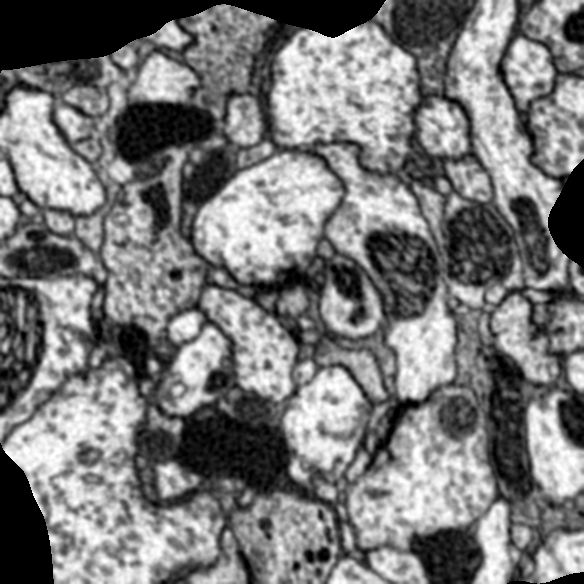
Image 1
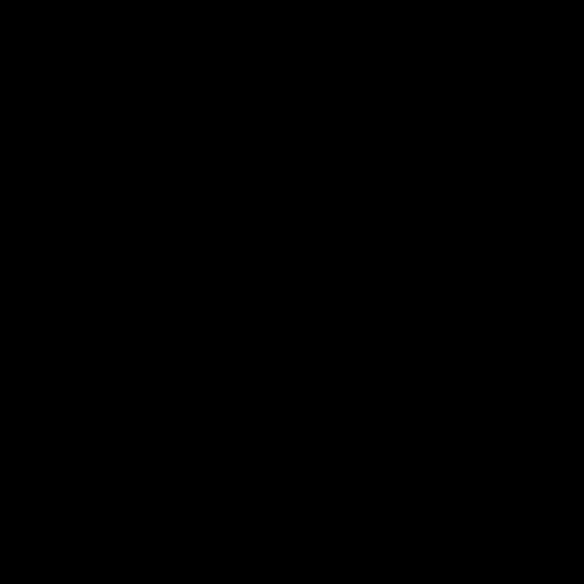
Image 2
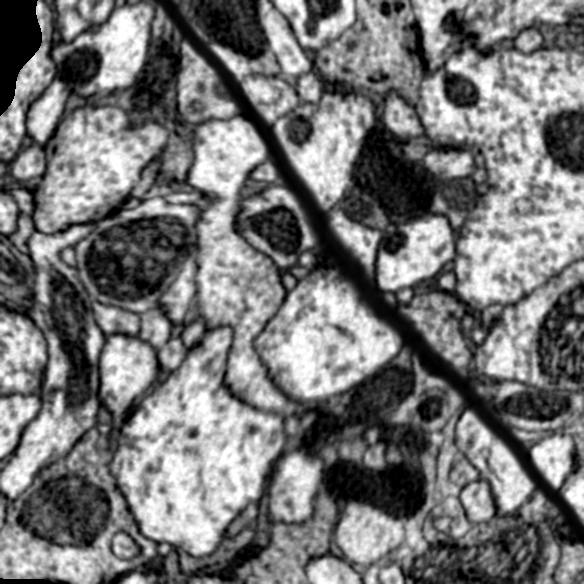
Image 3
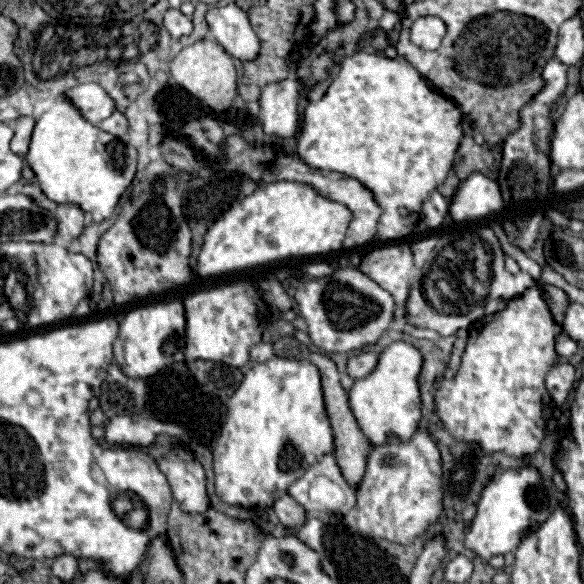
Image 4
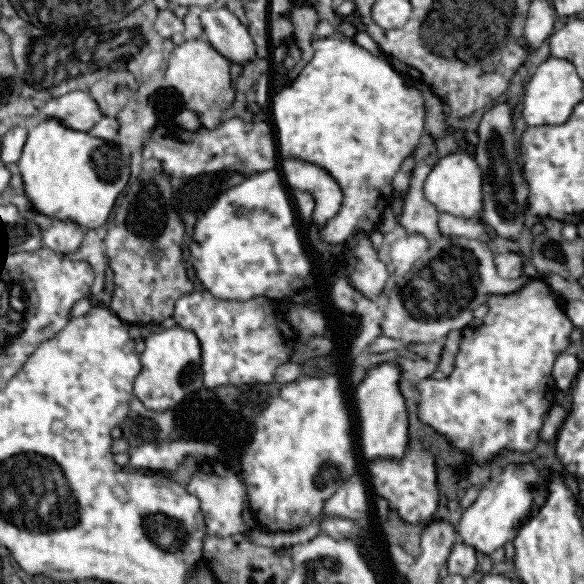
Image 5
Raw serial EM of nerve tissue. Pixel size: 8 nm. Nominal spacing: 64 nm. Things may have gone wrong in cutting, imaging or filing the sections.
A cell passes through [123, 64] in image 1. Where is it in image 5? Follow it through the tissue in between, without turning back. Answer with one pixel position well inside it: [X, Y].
[167, 24]

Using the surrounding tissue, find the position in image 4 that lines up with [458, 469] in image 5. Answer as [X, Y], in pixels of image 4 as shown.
[459, 473]

